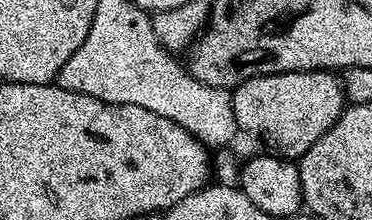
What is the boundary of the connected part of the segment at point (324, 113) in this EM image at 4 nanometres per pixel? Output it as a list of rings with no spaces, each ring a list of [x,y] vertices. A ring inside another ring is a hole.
[[[332,70],[252,76],[230,93],[239,131],[265,140],[273,153],[285,158],[304,156],[306,150],[338,122],[346,107],[341,77]]]

